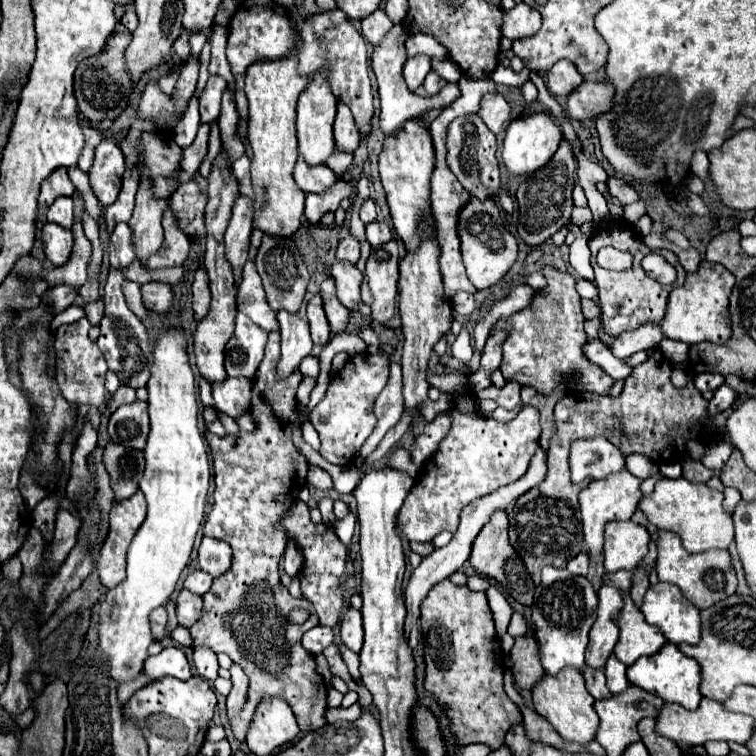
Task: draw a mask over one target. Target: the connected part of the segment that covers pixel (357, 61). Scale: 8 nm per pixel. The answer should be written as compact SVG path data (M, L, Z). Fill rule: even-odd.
M332 9L316 15L310 25L306 23L302 27L302 39L304 39L304 49L300 53L300 65L298 65L300 75L316 73L320 67L330 65L328 79L330 79L332 93L336 95L338 101L346 103L352 109L358 133L360 137L366 137L370 133L374 107L372 107L372 87L368 77L368 51L366 51L364 37L356 31L356 27L340 9ZM316 35L322 35L324 41L318 41Z

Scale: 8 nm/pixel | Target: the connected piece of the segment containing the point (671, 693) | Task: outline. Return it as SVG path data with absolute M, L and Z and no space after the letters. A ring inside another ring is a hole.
M666 643L656 655L642 657L638 659L630 669L628 669L628 681L662 697L666 703L678 703L686 709L696 709L702 695L700 695L700 665L686 657L678 645Z

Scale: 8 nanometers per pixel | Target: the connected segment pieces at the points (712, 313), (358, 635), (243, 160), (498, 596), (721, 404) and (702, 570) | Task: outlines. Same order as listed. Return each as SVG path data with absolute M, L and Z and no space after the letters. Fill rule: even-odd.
M702 261L698 271L688 273L682 287L676 287L668 297L668 309L660 323L660 329L664 337L676 339L688 345L694 345L698 341L710 341L710 343L726 343L732 335L730 327L730 311L728 311L728 297L732 293L736 279L734 275L710 261Z
M348 609L340 621L340 629L342 629L342 643L354 651L360 653L362 649L362 641L364 641L364 627L362 627L362 615L356 609Z
M243 155L232 165L232 173L238 181L240 193L254 199L254 187L252 187L252 179L250 179L250 163L251 159L247 155Z
M490 587L486 591L488 595L488 603L490 603L490 609L494 613L494 623L496 623L496 635L502 637L508 629L508 623L510 623L510 617L512 617L512 607L510 603L506 601L506 597L496 589L496 587Z
M722 385L722 387L718 387L716 391L714 391L714 397L712 397L712 401L710 401L710 413L720 413L720 411L724 411L724 409L728 409L732 403L734 403L734 399L736 399L736 391L730 387L730 385Z
M660 531L656 573L658 573L660 581L678 585L680 591L684 593L684 597L700 609L712 607L714 603L736 593L736 573L734 573L728 551L712 549L712 551L704 551L704 553L688 553L682 547L682 539L672 531Z

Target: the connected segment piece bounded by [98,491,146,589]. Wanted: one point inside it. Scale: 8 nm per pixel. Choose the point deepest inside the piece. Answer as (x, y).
(126, 516)

